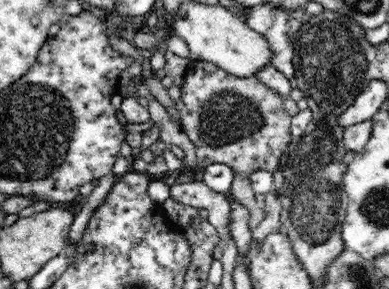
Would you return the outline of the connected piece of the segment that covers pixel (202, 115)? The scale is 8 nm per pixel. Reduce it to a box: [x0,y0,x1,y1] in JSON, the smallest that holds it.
[174,61,291,175]

